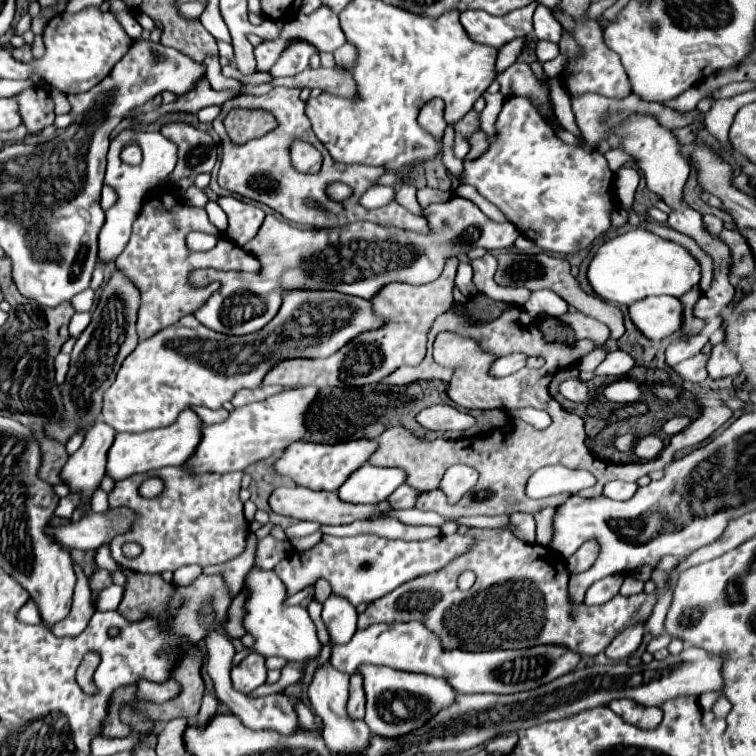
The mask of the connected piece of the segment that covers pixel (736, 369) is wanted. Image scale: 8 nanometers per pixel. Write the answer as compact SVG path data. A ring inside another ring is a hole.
M717 344L709 356L707 372L709 372L711 380L737 376L741 372L741 364L737 362L737 358L729 352L729 348L725 344Z

